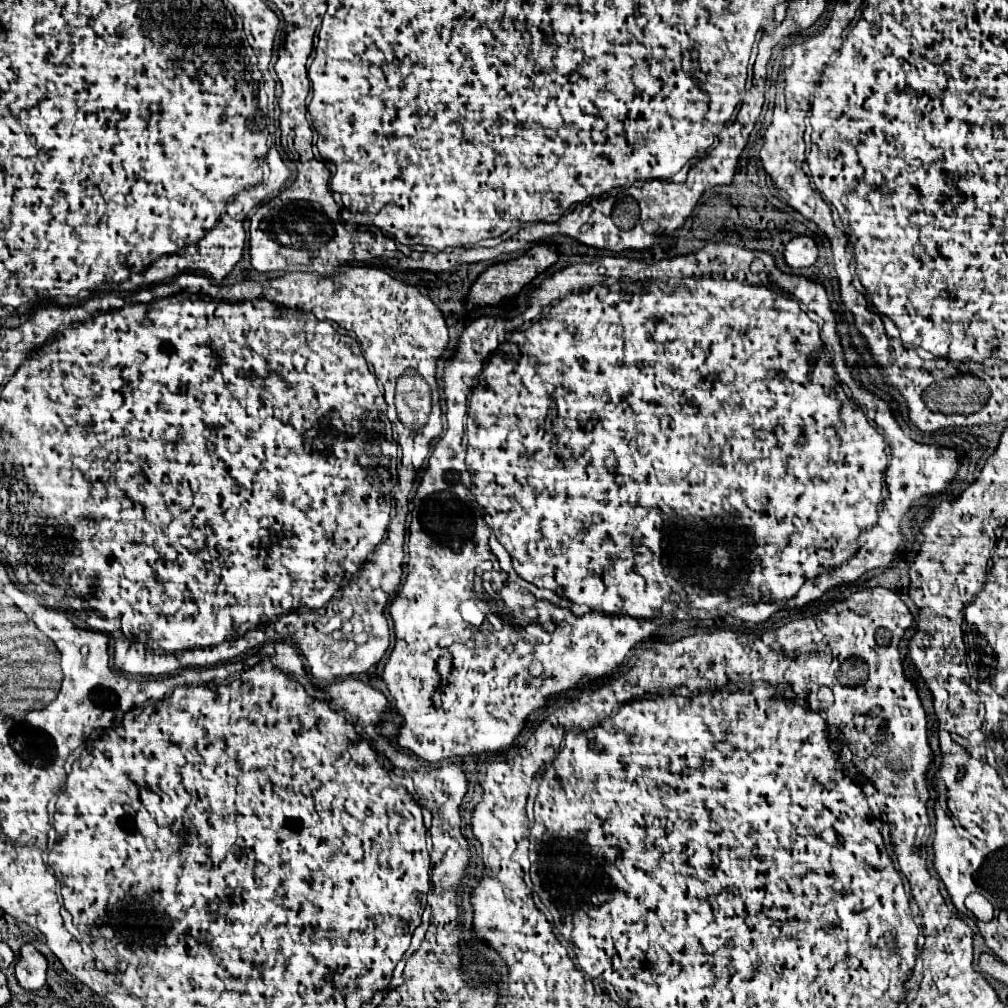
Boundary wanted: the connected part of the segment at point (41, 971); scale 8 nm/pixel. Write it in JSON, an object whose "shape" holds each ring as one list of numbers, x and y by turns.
{"shape":[[26,943,20,951,20,963,16,963,16,979,20,987,28,991,42,989,46,985,46,957]]}

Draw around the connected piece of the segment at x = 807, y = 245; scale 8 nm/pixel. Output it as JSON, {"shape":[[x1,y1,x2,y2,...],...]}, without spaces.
{"shape":[[800,235,794,237,786,247,784,247,784,261,790,269,804,269,810,267,818,257,818,249,812,237]]}

